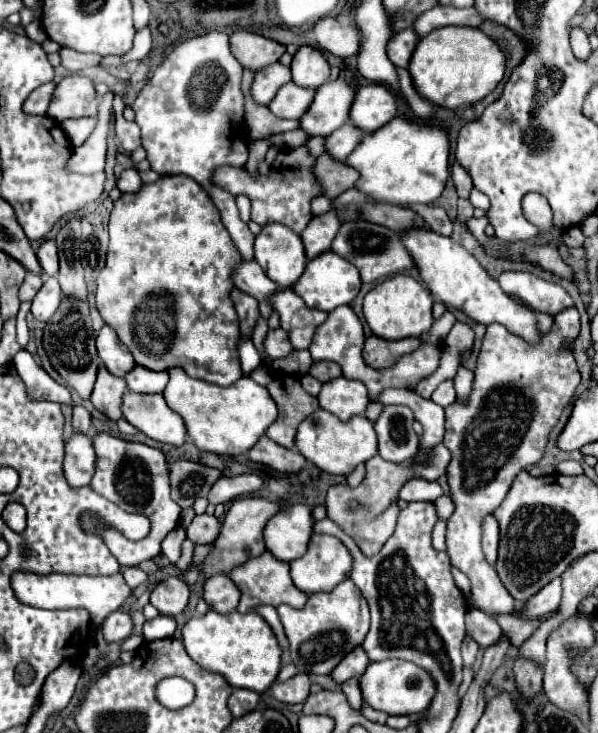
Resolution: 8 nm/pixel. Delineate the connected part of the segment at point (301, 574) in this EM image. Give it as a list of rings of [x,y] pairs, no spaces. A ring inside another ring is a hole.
[[[315,533],[307,553],[291,561],[291,579],[305,593],[331,591],[349,577],[351,565],[353,557],[337,537]]]

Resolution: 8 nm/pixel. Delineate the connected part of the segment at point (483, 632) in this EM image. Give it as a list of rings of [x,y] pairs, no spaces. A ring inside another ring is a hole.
[[[469,609],[465,617],[466,631],[483,649],[495,644],[503,631],[498,623],[478,609]]]

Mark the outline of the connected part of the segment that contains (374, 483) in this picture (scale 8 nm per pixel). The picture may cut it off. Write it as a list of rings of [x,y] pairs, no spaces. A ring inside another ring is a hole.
[[[437,445],[433,453],[429,455],[429,461],[425,465],[411,465],[411,461],[405,461],[403,465],[393,465],[379,455],[367,461],[367,477],[359,487],[349,487],[349,485],[333,485],[327,491],[327,517],[335,521],[345,533],[349,533],[353,539],[357,539],[357,545],[365,555],[377,553],[381,545],[393,535],[399,507],[397,507],[397,493],[401,485],[407,479],[413,477],[423,477],[427,481],[437,481],[441,475],[445,475],[447,465],[451,461],[451,453],[445,445]]]

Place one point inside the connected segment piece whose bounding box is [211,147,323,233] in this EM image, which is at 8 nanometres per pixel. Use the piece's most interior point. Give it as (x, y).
(275, 197)

